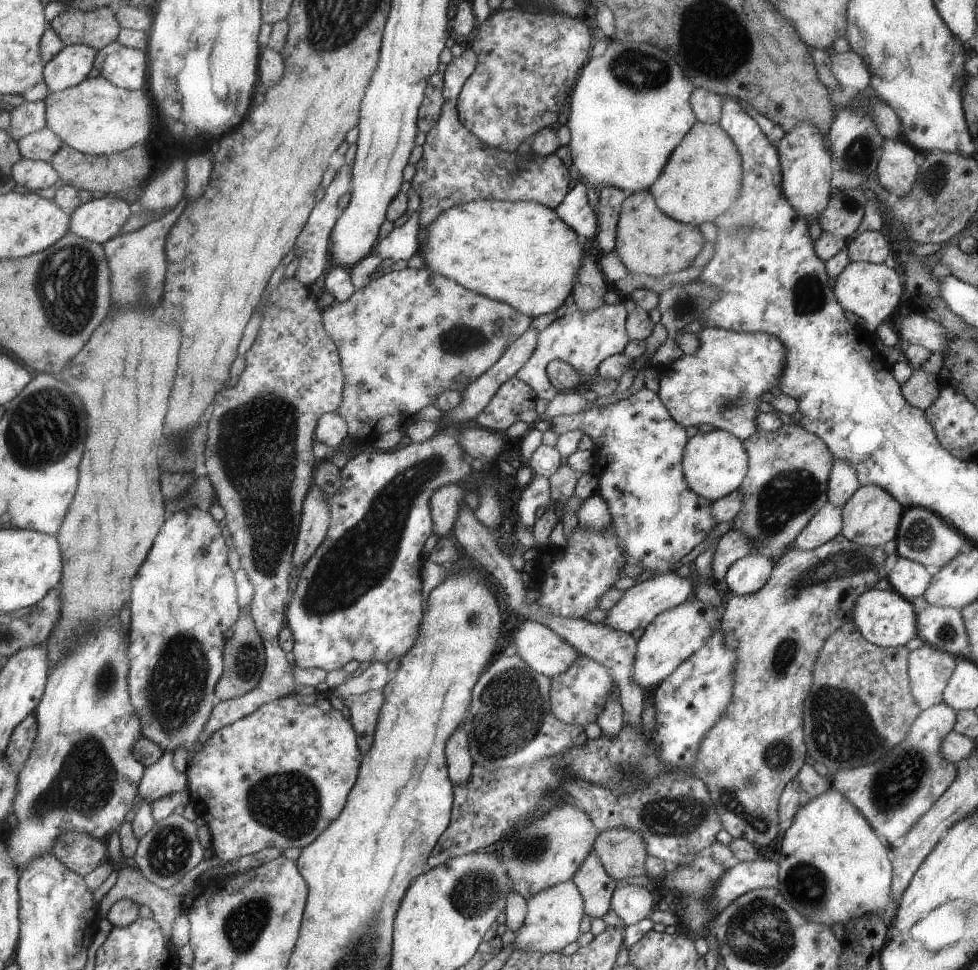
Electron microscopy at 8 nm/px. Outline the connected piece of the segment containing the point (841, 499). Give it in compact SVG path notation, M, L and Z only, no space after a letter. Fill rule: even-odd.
M837 457L832 458L832 468L827 483L828 501L838 507L841 507L860 485L852 466Z

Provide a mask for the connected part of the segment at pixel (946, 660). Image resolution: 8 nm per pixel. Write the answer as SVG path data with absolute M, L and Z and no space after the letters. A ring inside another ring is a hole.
M924 643L909 652L908 678L919 711L943 701L945 685L952 676L958 658Z

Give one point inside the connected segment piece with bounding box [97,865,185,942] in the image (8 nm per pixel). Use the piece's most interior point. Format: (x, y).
(130, 883)

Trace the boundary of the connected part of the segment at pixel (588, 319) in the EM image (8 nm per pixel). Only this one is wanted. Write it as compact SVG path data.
M607 303L589 312L576 309L574 312L566 313L560 318L554 319L543 330L537 333L535 348L529 360L517 370L515 377L528 384L534 391L537 398L550 401L556 396L557 390L546 374L546 366L549 361L562 360L576 370L578 375L589 377L593 381L593 376L597 376L596 370L599 363L608 356L621 353L627 344L628 333L625 330L627 324L627 312L623 303L608 305Z

